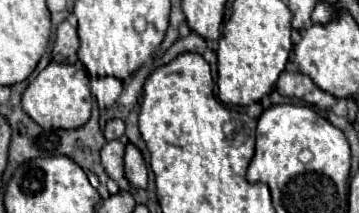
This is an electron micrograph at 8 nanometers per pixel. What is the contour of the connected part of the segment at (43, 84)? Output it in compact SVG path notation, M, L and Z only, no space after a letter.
M50 62L24 90L22 106L34 122L42 128L66 128L74 130L88 122L92 112L92 94L90 94L90 78L84 66L70 66L70 64L56 64Z

